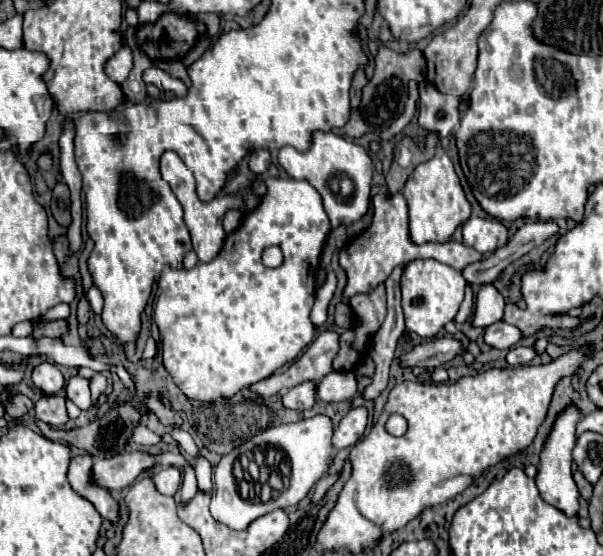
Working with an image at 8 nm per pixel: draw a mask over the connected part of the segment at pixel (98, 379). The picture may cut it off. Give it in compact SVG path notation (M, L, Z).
M79 368L78 374L89 380L92 404L95 404L98 400L98 397L105 391L108 386L106 378L99 372L99 375L96 375L96 372L90 370L90 368Z

